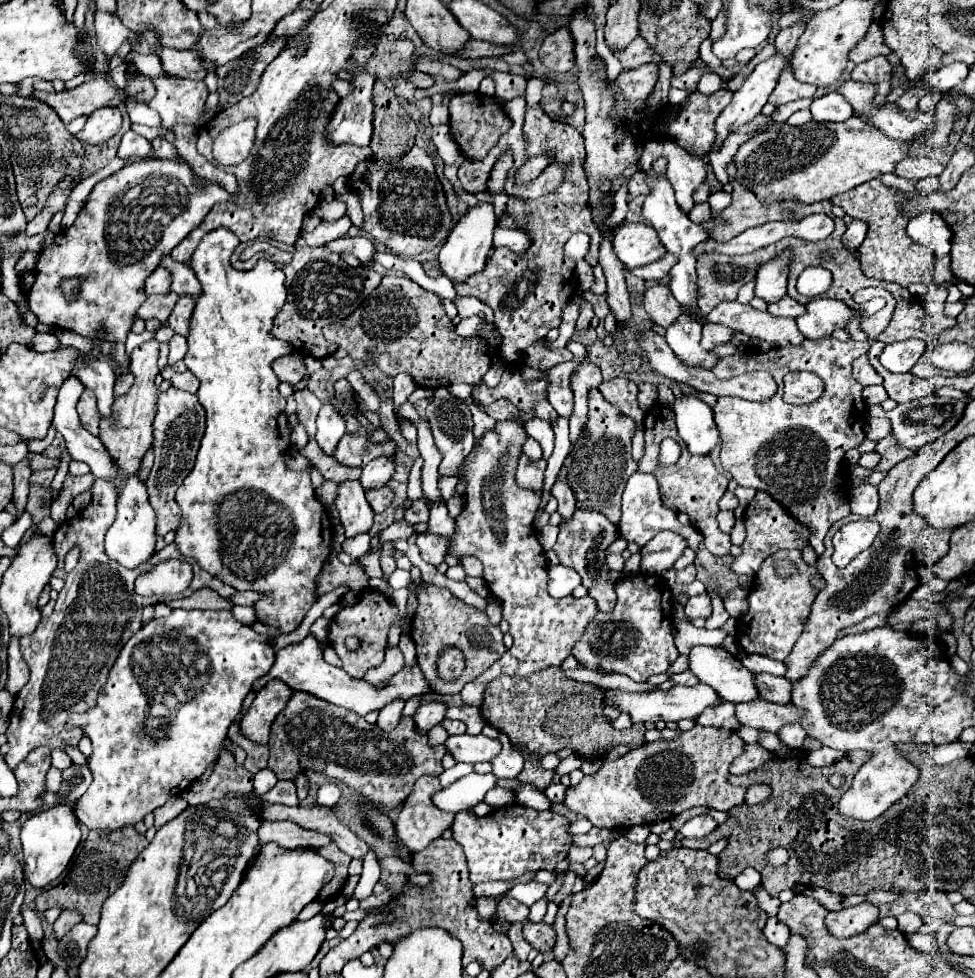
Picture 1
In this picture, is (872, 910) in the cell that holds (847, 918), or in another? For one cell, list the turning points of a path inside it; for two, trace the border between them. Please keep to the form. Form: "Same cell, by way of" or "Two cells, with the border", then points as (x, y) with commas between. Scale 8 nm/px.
Same cell, by way of (853, 912)

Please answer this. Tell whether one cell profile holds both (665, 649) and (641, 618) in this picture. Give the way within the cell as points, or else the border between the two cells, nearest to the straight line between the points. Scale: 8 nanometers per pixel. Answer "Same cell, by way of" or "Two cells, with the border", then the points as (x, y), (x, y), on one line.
Same cell, by way of (650, 638)

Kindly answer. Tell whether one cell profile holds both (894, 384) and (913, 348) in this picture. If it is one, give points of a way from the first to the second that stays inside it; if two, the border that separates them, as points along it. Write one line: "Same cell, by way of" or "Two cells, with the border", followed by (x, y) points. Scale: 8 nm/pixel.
Two cells, with the border (885, 344), (879, 358), (884, 369), (887, 369), (890, 373), (897, 374), (910, 372)

